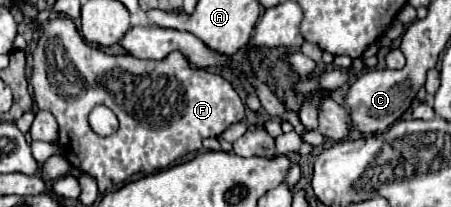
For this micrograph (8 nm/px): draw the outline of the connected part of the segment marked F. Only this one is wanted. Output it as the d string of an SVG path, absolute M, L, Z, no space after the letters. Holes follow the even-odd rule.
M55 17L45 23L37 47L33 51L33 73L31 73L33 101L39 109L47 109L55 115L59 123L59 137L69 137L61 145L63 155L71 165L89 173L97 179L99 191L111 191L115 185L129 181L133 175L149 175L159 169L167 169L177 159L187 157L203 149L205 137L221 135L229 125L245 119L245 103L239 99L235 89L223 77L217 77L205 69L193 69L181 53L173 53L163 61L137 59L133 55L107 55L95 45L87 43L77 31L69 17ZM95 105L107 105L119 119L117 133L109 137L99 137L91 131L87 117Z

